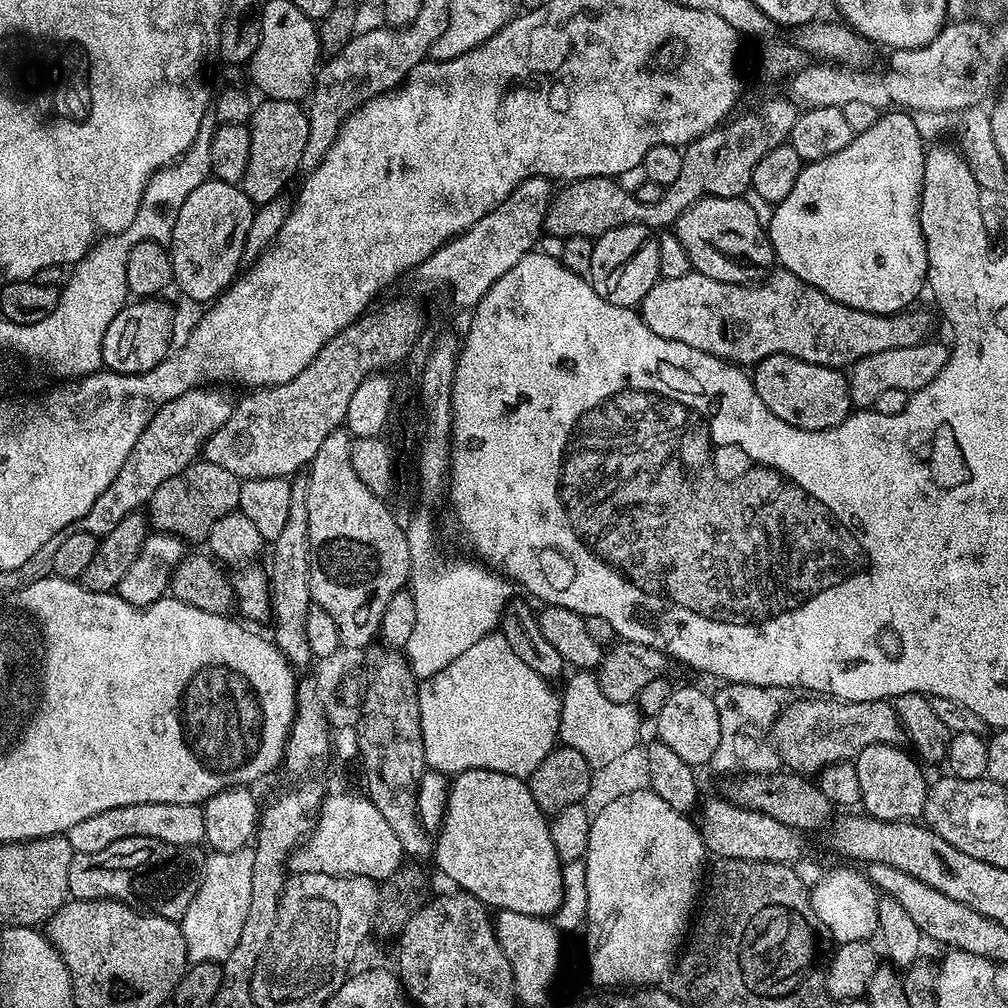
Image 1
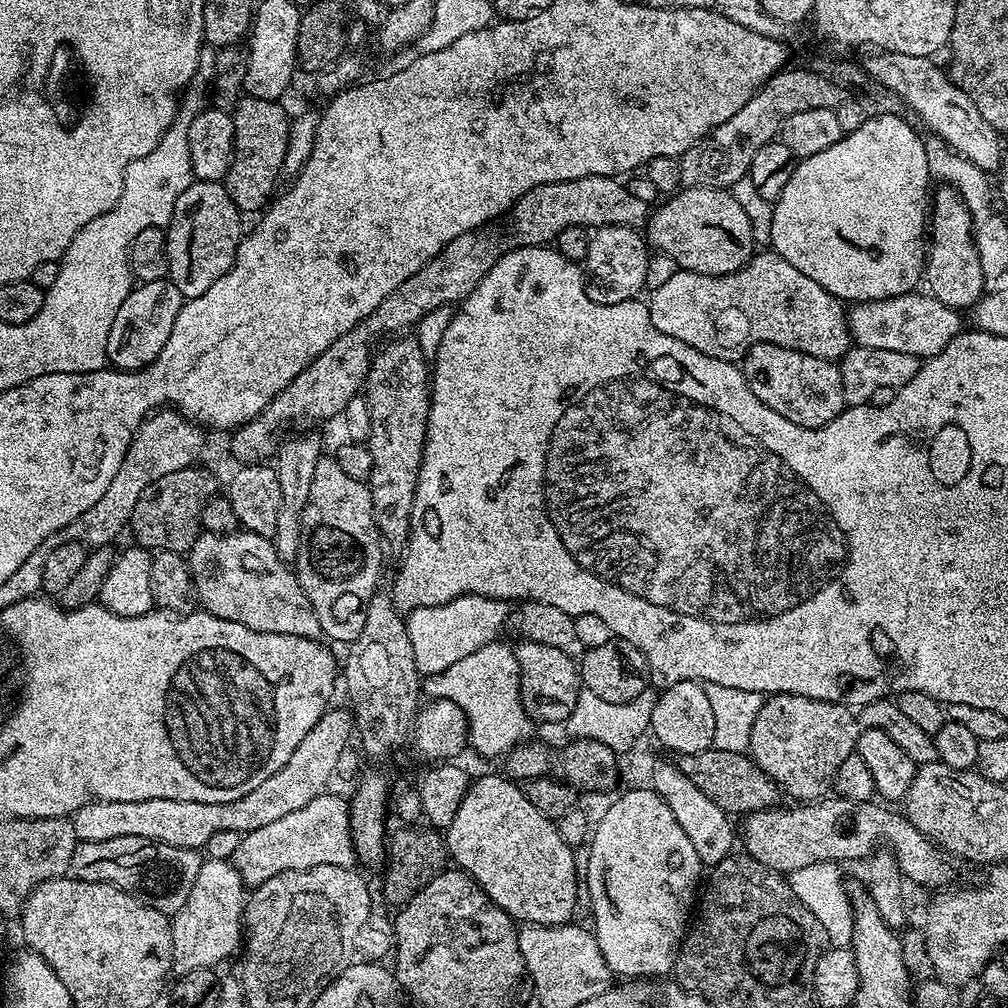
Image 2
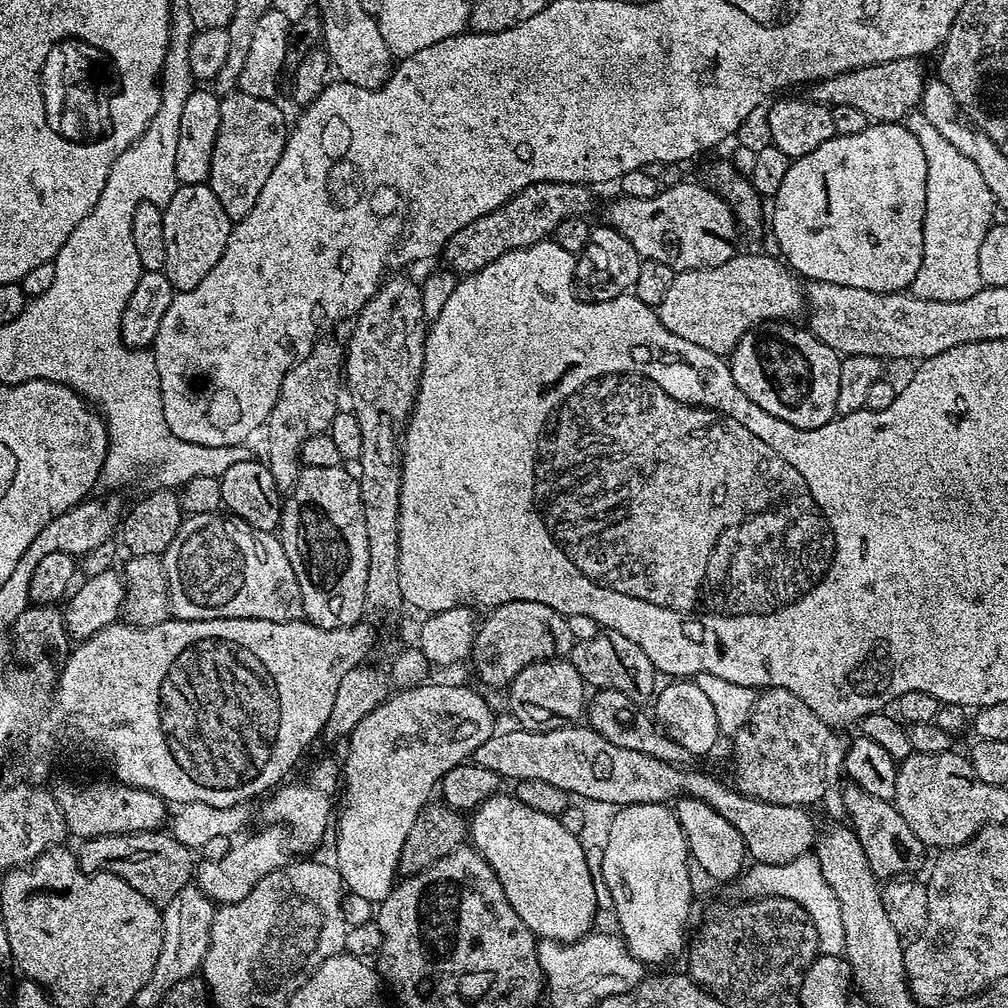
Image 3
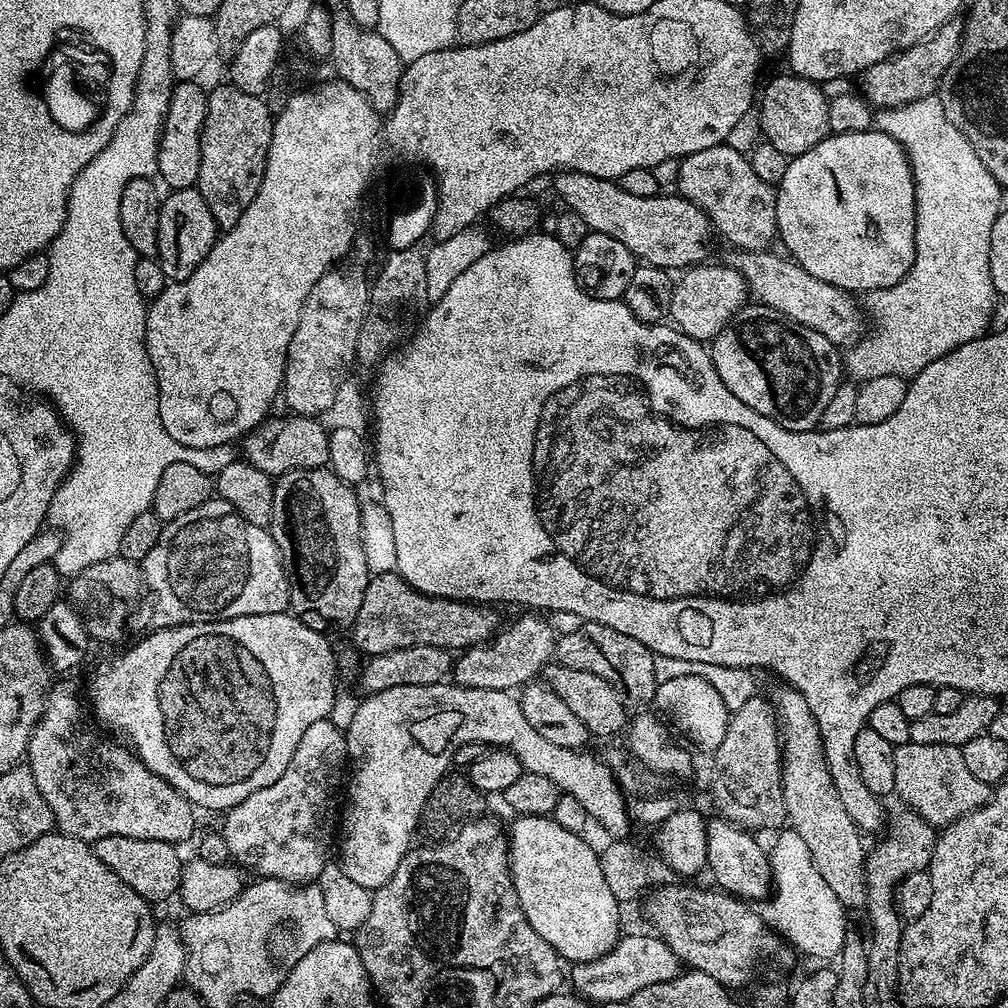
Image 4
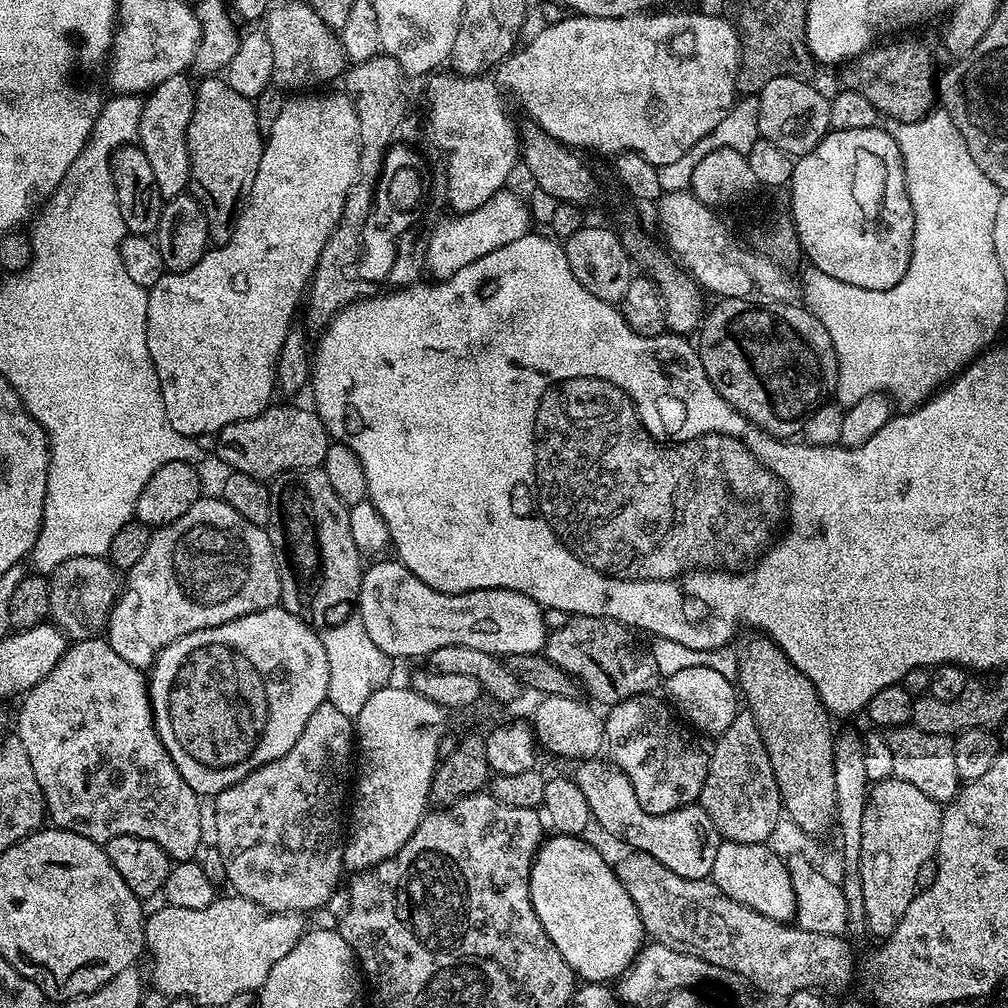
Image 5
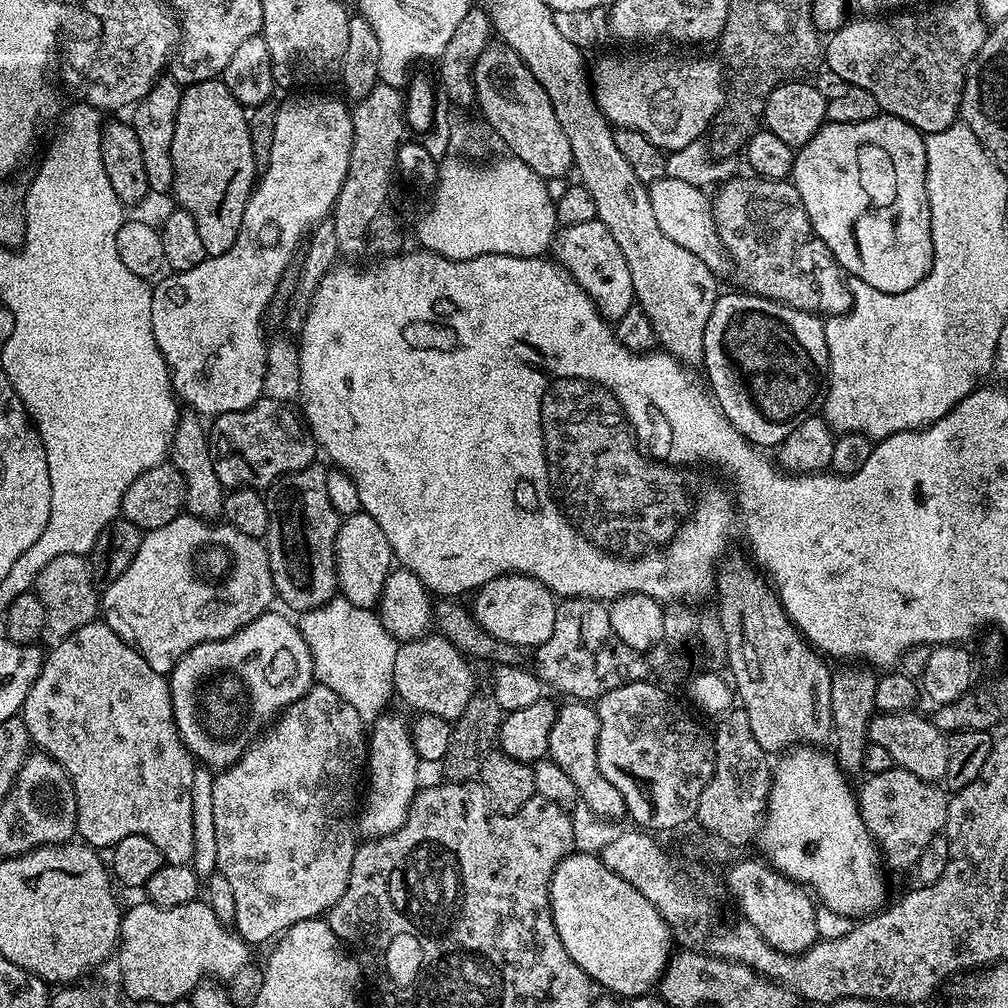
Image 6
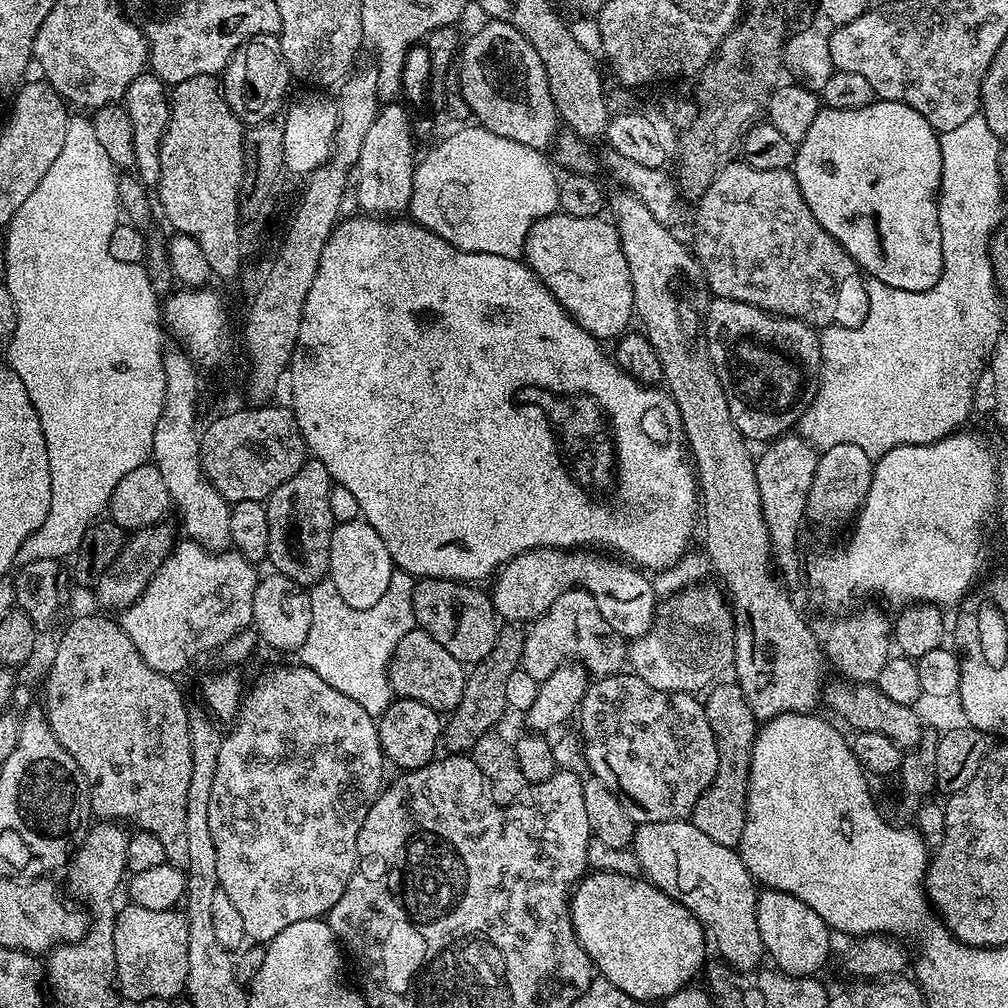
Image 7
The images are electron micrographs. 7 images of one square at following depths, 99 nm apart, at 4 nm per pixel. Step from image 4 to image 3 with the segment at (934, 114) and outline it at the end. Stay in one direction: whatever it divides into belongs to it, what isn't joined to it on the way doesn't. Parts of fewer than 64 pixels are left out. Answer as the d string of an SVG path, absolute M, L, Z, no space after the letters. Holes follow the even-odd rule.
M921 111L908 113L906 127L922 145L922 154L926 154L928 167L922 266L912 283L911 295L942 302L970 298L970 294L978 294L978 290L985 287L978 262L982 240L988 228L994 224L992 194L974 162L952 146Z

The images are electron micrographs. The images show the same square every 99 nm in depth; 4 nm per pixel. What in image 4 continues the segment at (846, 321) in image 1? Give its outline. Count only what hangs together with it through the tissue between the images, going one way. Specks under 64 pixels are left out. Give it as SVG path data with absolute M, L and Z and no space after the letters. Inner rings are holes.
M705 262L695 265L683 273L681 280L675 281L672 289L672 301L670 302L670 310L668 311L671 323L679 328L682 334L686 334L690 338L701 342L711 342L721 330L726 327L732 320L732 315L745 307L749 303L750 293L748 284L742 278L742 274L737 268L724 264L712 264L713 262Z

